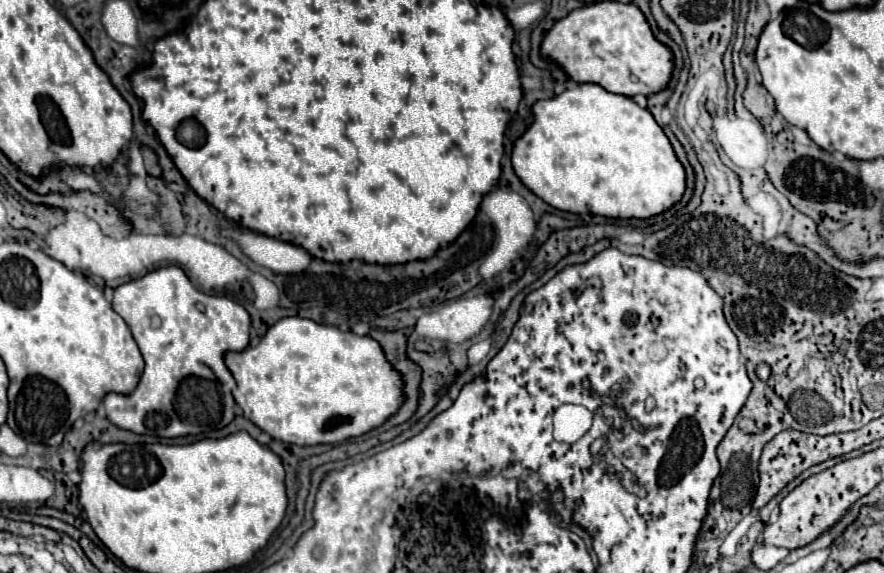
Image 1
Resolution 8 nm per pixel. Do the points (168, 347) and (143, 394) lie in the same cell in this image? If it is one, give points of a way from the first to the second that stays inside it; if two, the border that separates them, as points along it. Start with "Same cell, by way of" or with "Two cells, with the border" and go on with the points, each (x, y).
Same cell, by way of (159, 372)

